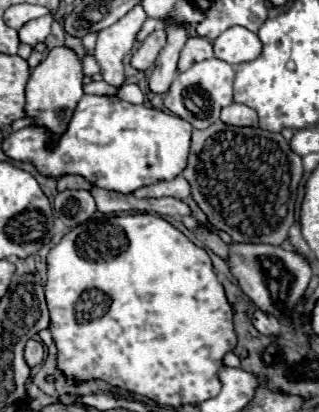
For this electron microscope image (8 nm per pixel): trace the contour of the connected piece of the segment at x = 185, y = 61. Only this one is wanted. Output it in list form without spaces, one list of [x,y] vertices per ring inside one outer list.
[[[201,36],[189,38],[187,44],[185,44],[185,48],[181,50],[177,70],[183,72],[183,70],[187,70],[189,66],[193,66],[195,62],[207,60],[207,58],[211,58],[211,56],[213,56],[213,44],[211,44],[207,38],[201,38]]]

